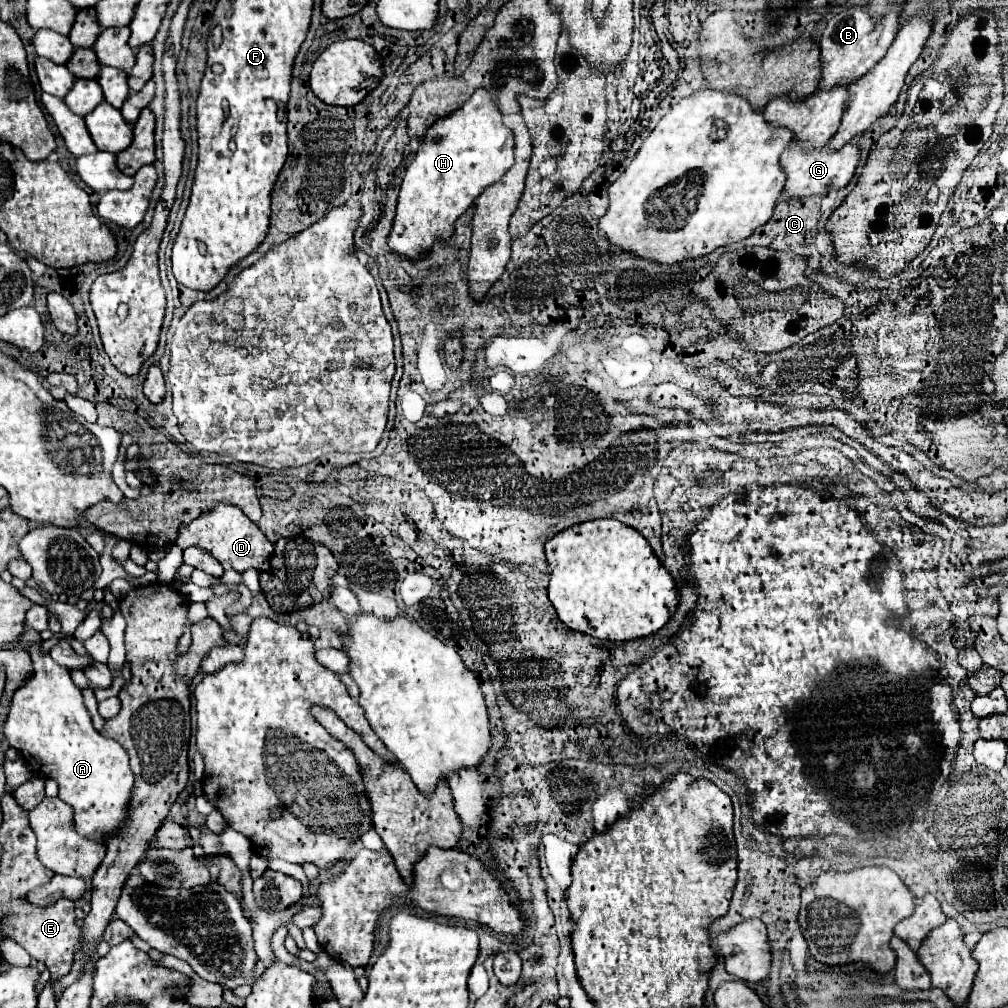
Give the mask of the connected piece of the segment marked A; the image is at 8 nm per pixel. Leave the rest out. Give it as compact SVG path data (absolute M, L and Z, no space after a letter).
M38 644L30 648L30 656L34 662L34 678L14 694L4 724L4 734L8 736L10 746L20 752L34 774L58 782L58 798L74 808L76 832L82 836L100 832L104 838L108 838L124 822L126 806L130 802L130 790L134 786L134 774L128 766L128 754L118 742L104 738L94 730L90 714L82 702L82 692L70 680L68 668L56 664L48 654L40 654Z

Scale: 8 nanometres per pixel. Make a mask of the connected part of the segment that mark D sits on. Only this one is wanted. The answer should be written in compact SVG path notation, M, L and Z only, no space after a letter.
M218 502L216 506L200 514L200 518L192 520L192 524L182 526L174 544L180 546L182 550L188 546L200 546L208 550L224 566L224 570L234 568L238 572L248 570L248 568L268 570L270 568L268 558L274 552L274 546L262 534L262 530L238 506L232 506L226 502Z

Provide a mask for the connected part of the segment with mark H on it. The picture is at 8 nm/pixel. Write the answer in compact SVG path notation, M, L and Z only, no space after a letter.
M478 88L462 104L462 108L458 108L456 112L450 112L448 116L438 118L426 130L420 142L420 148L412 156L402 178L394 228L388 236L390 250L406 258L418 258L418 256L424 256L436 240L450 238L454 230L452 226L454 220L460 214L464 214L468 206L474 204L474 200L484 192L486 186L498 182L512 164L514 164L514 134L502 124L502 112L498 112L498 106L494 104L492 96L484 92L484 88Z

